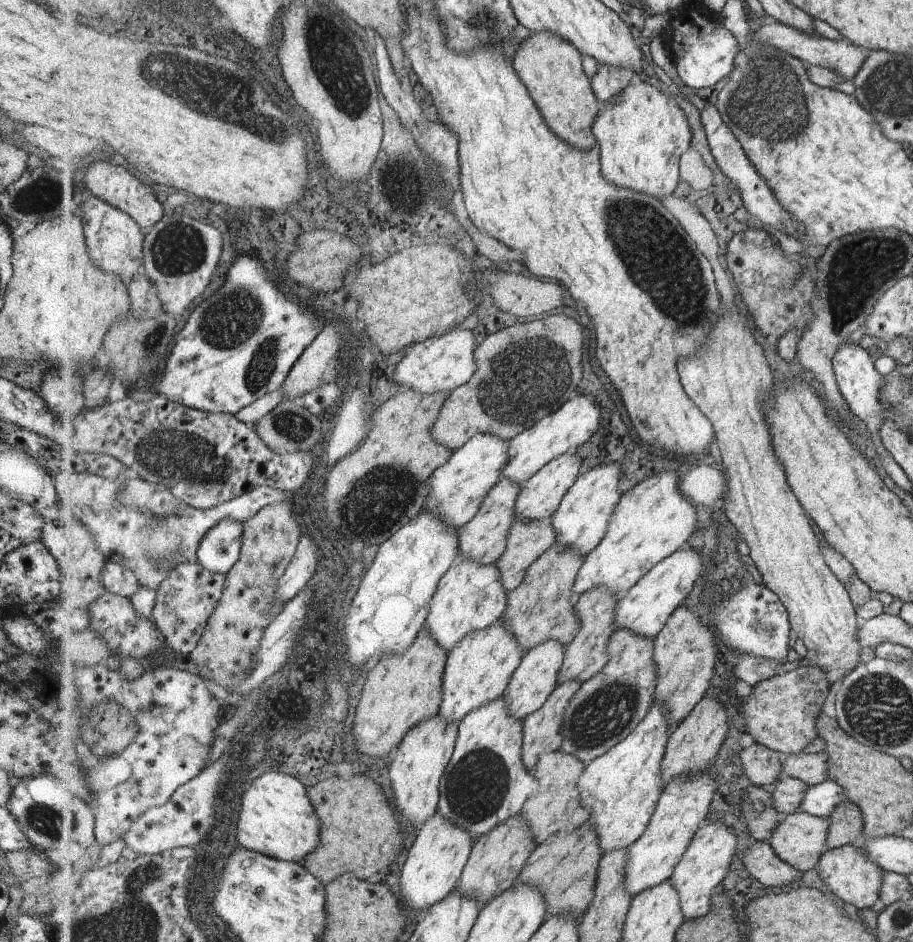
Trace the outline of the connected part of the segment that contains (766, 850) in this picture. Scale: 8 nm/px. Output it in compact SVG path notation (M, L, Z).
M757 841L747 848L743 862L749 874L764 886L787 886L803 876L802 870L785 862L766 841Z

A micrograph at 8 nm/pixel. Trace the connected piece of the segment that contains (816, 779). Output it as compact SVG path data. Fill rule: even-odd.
M827 750L820 753L787 754L783 757L783 764L783 773L810 786L830 780L830 754Z

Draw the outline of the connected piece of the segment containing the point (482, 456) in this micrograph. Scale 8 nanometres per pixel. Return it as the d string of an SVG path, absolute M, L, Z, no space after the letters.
M493 433L475 435L463 448L454 451L447 464L439 467L430 478L432 491L425 510L436 514L446 525L460 530L478 515L487 495L502 479L510 455L509 439Z

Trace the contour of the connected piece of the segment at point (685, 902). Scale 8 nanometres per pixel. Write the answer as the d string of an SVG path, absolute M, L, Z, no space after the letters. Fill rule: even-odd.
M717 820L699 827L671 878L675 888L678 888L682 911L687 919L704 917L712 909L715 897L713 888L727 878L735 852L737 852L737 836L727 824Z

